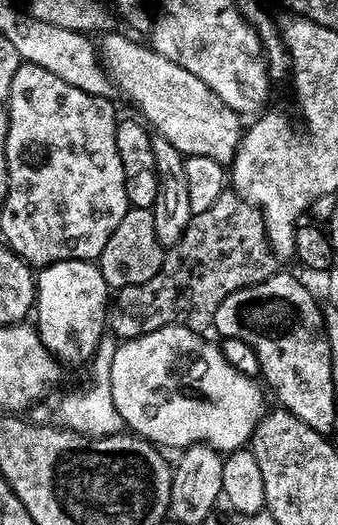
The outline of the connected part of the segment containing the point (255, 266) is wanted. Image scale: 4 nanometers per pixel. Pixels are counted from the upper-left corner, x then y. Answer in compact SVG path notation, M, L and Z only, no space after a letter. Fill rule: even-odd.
M227 191L220 195L220 199L216 199L216 203L212 203L212 207L208 207L208 211L203 213L195 213L190 218L188 227L184 231L184 235L174 245L169 246L168 252L162 258L162 270L152 279L148 279L148 283L140 283L132 287L124 287L117 290L113 294L112 300L108 306L108 329L114 332L118 339L122 341L133 341L140 335L148 335L152 331L160 331L160 327L168 327L169 325L183 325L195 331L202 331L213 322L216 307L220 307L220 303L224 303L224 299L228 299L228 295L232 295L236 291L240 291L249 285L260 283L264 279L268 279L276 272L276 258L270 251L270 243L266 240L266 222L262 219L262 214L250 205L244 199L240 199L237 193Z

